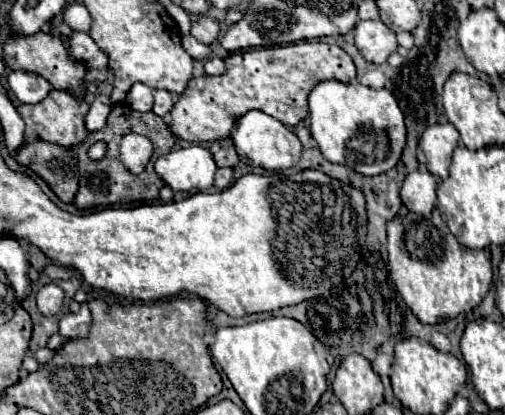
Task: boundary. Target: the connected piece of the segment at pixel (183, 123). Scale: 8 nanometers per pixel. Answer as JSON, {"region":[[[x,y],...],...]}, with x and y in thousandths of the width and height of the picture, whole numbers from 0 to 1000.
{"region":[[[600,99],[572,108],[545,108],[461,128],[450,147],[450,176],[434,186],[402,181],[378,190],[370,219],[343,253],[335,282],[335,316],[374,345],[410,345],[446,335],[457,320],[469,282],[493,263],[525,267],[568,306],[588,301],[608,282],[608,234],[616,214],[644,190],[671,190],[683,200],[703,195],[699,142],[671,113],[636,99]]]}

